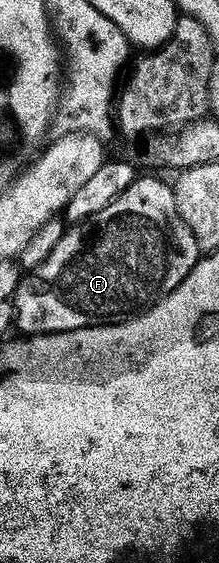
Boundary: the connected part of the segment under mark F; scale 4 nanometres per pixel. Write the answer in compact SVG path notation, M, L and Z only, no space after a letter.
M139 177L132 185L132 189L128 189L128 193L124 193L124 197L116 197L116 201L112 201L112 205L108 205L108 209L104 209L104 213L94 216L87 223L71 226L67 230L62 241L58 243L56 249L52 250L52 255L21 280L16 294L16 306L21 320L36 325L38 327L36 329L43 334L62 335L64 332L82 331L85 327L113 327L136 319L139 315L145 315L151 307L156 307L163 299L167 299L186 280L188 273L192 273L192 269L196 269L196 265L203 255L202 246L196 241L192 229L188 229L184 217L180 217L180 209L176 209L173 186L169 182L161 183L158 179Z

